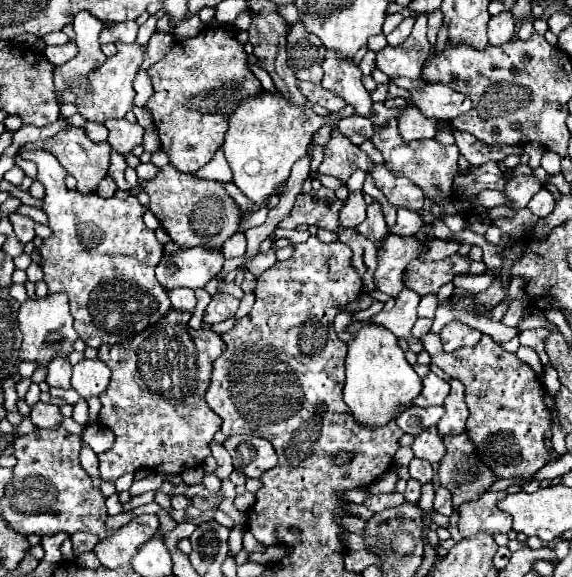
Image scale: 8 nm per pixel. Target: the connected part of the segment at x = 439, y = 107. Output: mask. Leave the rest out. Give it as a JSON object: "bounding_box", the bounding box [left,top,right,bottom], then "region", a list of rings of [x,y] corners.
{"bounding_box":[410,84,472,120],"region":[[[424,84],[422,88],[412,88],[410,96],[422,116],[436,120],[454,120],[472,108],[468,96],[454,92],[444,84]]]}

